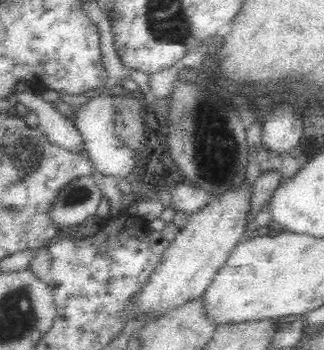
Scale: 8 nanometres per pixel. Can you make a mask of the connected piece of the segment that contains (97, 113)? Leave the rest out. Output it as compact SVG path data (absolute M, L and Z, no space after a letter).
M99 96L92 98L87 104L78 108L75 126L79 129L83 139L83 147L89 151L94 169L101 171L104 175L118 179L128 180L128 177L135 172L138 152L122 141L116 134L114 122L112 122L112 104L110 96Z

